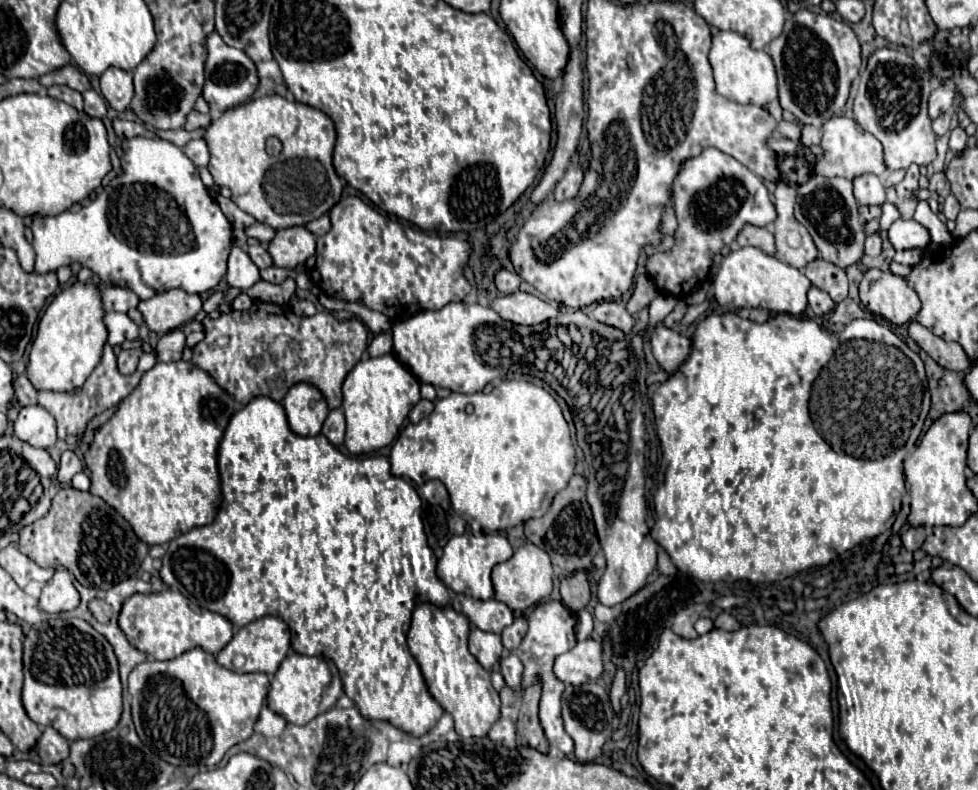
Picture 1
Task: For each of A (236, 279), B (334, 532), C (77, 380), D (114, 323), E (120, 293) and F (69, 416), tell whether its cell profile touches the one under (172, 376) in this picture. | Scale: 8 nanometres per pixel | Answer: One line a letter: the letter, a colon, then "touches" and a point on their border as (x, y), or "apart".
A: apart
B: touches (219, 484)
C: apart
D: apart
E: apart
F: touches (126, 396)

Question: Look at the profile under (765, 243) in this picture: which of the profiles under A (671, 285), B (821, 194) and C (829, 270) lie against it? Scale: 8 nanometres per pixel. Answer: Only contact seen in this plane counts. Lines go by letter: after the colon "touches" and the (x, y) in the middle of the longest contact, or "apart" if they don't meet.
A: touches (749, 224)
B: apart
C: apart

